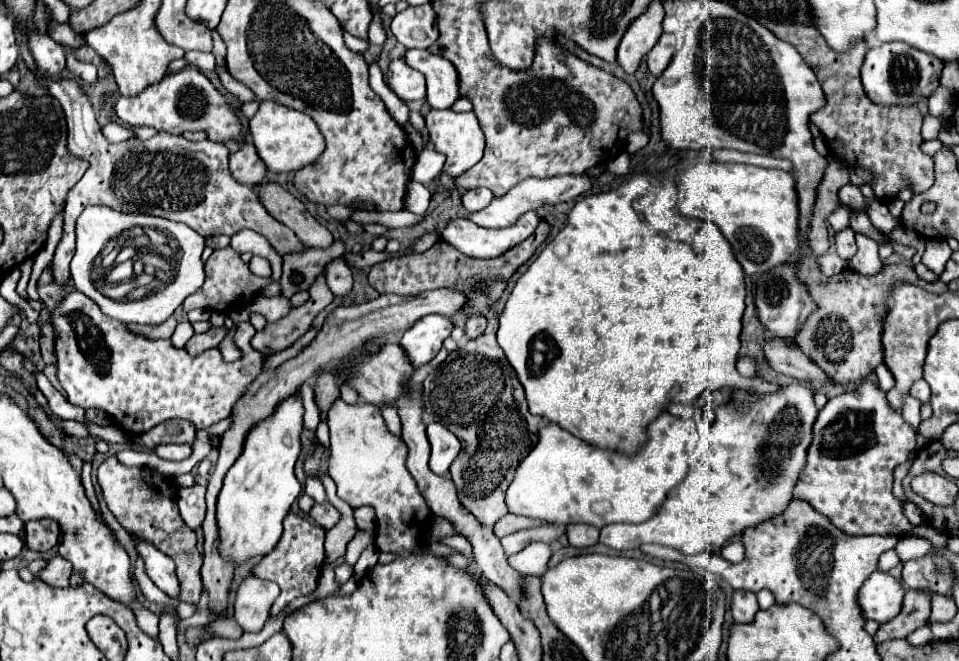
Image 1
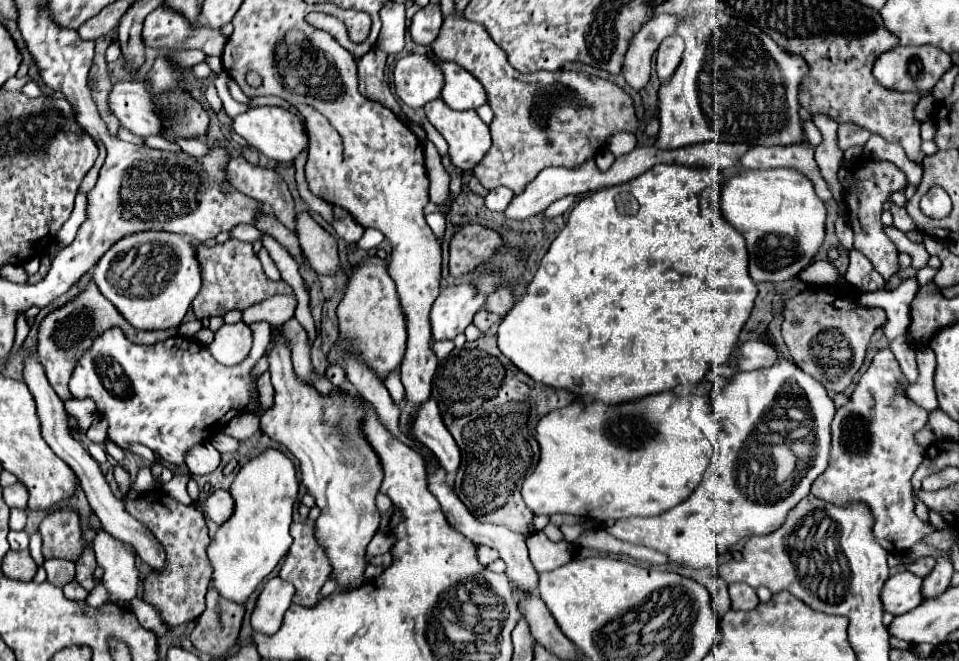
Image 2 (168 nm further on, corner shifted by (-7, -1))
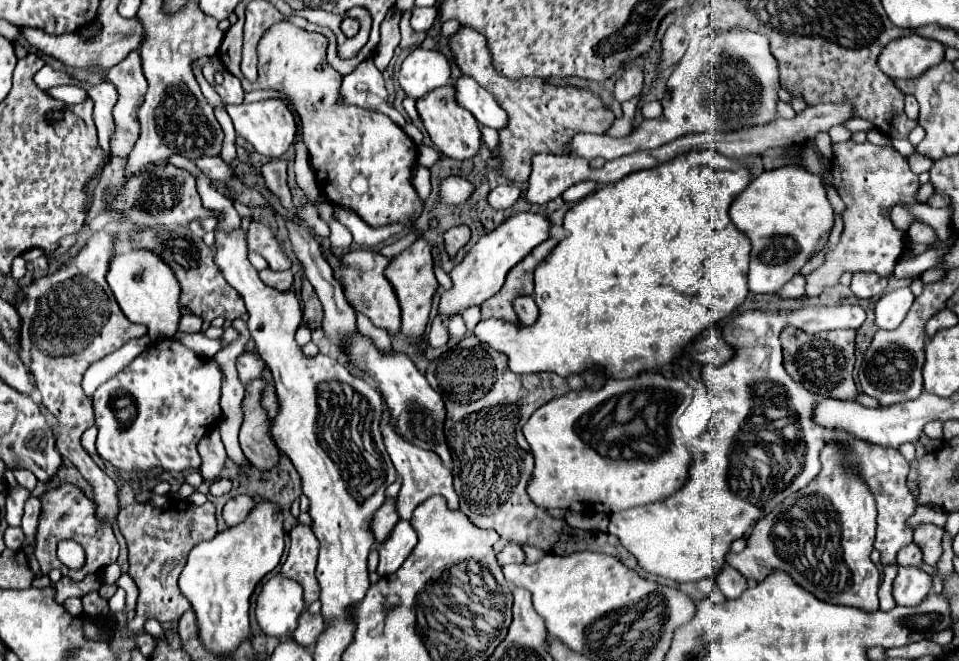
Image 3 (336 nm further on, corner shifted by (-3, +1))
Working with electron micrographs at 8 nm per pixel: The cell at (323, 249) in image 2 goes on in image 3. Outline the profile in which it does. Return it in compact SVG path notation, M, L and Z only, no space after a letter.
M374 249L350 251L342 259L338 259L334 255L328 255L328 251L324 251L324 257L336 269L336 277L342 281L346 299L352 303L352 307L356 311L370 317L370 321L380 329L390 329L390 331L400 329L400 315L402 315L400 303L398 303L398 297L394 295L394 287L390 287L390 281L384 275L384 269L392 261L390 257L384 257Z

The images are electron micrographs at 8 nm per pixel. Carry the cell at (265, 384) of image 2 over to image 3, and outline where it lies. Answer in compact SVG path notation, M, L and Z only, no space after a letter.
M252 379L246 385L246 395L242 401L244 421L240 427L240 447L246 459L260 471L268 471L278 463L278 449L268 435L266 411L260 405L262 389L266 385L260 379Z

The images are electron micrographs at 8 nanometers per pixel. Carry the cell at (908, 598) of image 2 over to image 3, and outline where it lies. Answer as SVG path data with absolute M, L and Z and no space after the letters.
M900 567L894 581L894 599L898 605L918 605L932 589L932 577L918 567Z

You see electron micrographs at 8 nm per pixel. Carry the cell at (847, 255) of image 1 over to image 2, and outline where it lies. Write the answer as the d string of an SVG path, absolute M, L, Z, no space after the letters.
M854 247L850 249L850 263L846 269L844 279L854 287L854 289L862 289L862 291L878 291L884 287L884 279L878 271L874 271L874 267L870 265L868 257L864 253L858 253Z

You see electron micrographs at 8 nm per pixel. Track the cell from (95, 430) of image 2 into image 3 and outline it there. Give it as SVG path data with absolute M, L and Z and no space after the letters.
M95 425L90 427L90 429L82 435L82 447L84 447L90 455L94 455L94 453L96 453L96 445L94 445L94 443L96 443L97 435L98 429Z

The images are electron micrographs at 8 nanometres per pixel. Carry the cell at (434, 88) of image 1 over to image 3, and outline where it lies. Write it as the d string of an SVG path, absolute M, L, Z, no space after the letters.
M462 75L454 85L456 85L456 101L462 107L466 107L478 119L478 123L492 127L496 131L506 127L506 123L508 123L506 111L474 79Z

